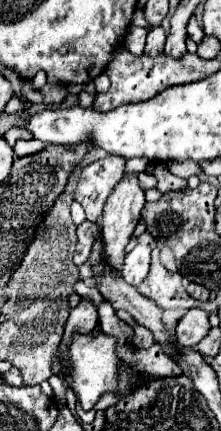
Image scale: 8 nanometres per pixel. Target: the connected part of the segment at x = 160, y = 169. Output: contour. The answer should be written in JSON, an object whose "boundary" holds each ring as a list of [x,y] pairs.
{"boundary":[[[154,164],[152,166],[152,176],[158,180],[158,184],[156,184],[156,188],[160,190],[160,192],[172,192],[172,190],[184,190],[186,186],[188,186],[188,182],[184,180],[184,178],[180,178],[180,176],[174,176],[164,164]]]}

